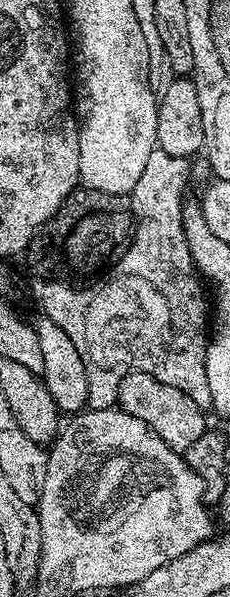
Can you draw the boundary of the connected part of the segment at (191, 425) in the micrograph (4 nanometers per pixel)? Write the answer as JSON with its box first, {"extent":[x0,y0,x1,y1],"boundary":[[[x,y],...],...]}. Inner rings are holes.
{"extent":[116,374,208,451],"boundary":[[[128,374],[119,385],[116,405],[128,415],[136,415],[136,419],[144,419],[144,423],[148,423],[148,427],[152,427],[152,431],[156,431],[156,435],[160,435],[160,439],[168,443],[168,447],[179,451],[192,447],[192,443],[196,443],[196,439],[200,439],[200,435],[204,435],[208,428],[207,414],[200,406],[197,406],[184,391],[167,383],[160,383],[152,374]]]}

